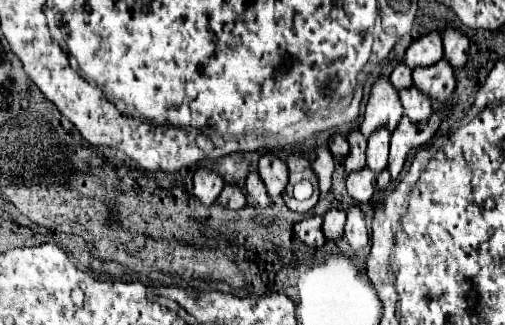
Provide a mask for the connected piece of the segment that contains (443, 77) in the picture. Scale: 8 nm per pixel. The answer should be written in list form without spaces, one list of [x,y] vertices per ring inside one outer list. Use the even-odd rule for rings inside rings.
[[[440,60],[430,68],[416,68],[412,72],[412,78],[414,78],[414,86],[420,92],[424,92],[424,96],[430,96],[430,100],[436,100],[440,104],[448,102],[456,88],[454,70],[446,60]]]

